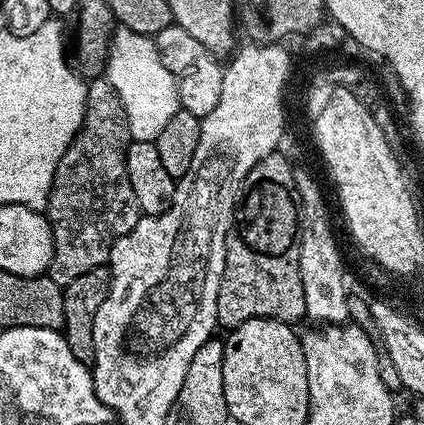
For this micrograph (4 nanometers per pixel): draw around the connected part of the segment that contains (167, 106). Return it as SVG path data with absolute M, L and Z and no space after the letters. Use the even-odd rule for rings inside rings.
M117 29L109 48L106 77L122 100L131 141L155 142L162 128L166 128L170 118L180 109L177 82L166 72L155 41L146 34Z

